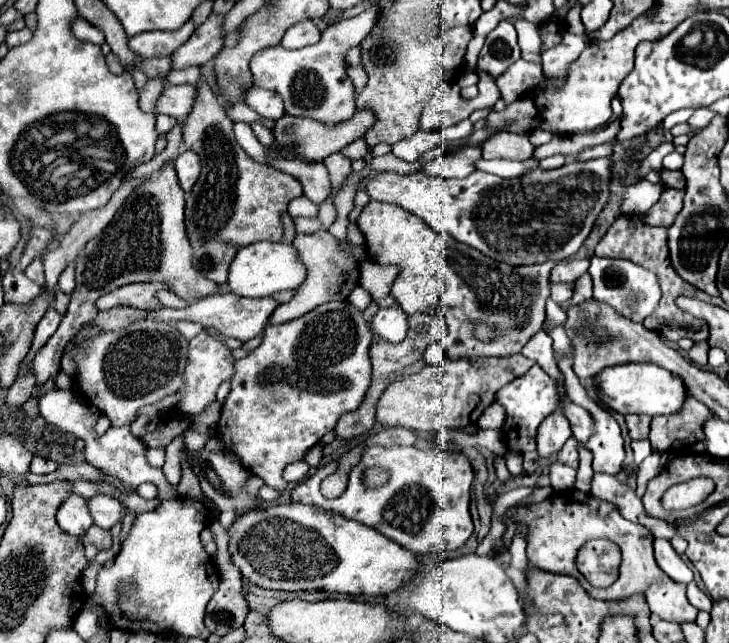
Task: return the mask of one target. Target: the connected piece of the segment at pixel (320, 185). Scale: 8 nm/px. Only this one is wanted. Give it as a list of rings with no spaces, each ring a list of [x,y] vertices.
[[[274,148],[274,158],[270,158],[268,164],[276,166],[278,170],[282,170],[282,172],[294,176],[296,180],[300,180],[300,184],[304,188],[304,194],[314,204],[320,204],[320,200],[326,200],[330,196],[330,188],[332,188],[330,174],[328,174],[328,170],[326,170],[326,166],[322,162],[318,162],[318,164],[304,164],[300,160],[286,160]]]

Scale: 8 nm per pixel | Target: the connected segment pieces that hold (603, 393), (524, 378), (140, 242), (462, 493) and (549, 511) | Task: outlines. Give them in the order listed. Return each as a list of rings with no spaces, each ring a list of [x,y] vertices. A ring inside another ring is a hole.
[[[630,362],[630,364],[604,368],[596,376],[596,386],[598,386],[600,400],[604,404],[614,404],[614,412],[620,412],[620,414],[648,414],[648,416],[672,414],[682,408],[688,396],[688,390],[684,388],[684,382],[680,380],[680,376],[652,362],[642,362],[642,364]]]
[[[534,364],[526,374],[518,376],[516,380],[512,380],[504,388],[500,388],[500,392],[496,394],[496,402],[500,406],[504,406],[504,410],[506,410],[506,422],[504,422],[504,428],[500,430],[502,440],[508,442],[510,450],[530,452],[534,446],[536,428],[558,406],[558,392],[554,388],[552,378],[538,364]]]
[[[172,164],[162,166],[150,176],[148,182],[138,186],[136,192],[126,198],[104,232],[92,238],[84,252],[76,258],[76,288],[72,292],[68,316],[64,316],[58,330],[40,348],[32,362],[36,384],[30,398],[38,398],[40,386],[58,374],[64,346],[86,322],[98,314],[96,300],[120,286],[134,282],[166,282],[176,296],[188,302],[218,292],[218,286],[212,284],[212,280],[200,276],[200,272],[192,268],[192,246],[184,228],[184,190],[178,184]]]
[[[370,446],[360,462],[348,474],[348,488],[340,498],[328,500],[320,494],[320,480],[336,472],[336,462],[318,468],[310,478],[292,490],[292,502],[316,504],[344,518],[366,524],[394,542],[406,546],[416,554],[430,554],[440,550],[460,548],[472,534],[472,518],[468,512],[472,466],[460,452],[444,450],[418,450],[414,446]],[[370,466],[382,466],[390,472],[390,482],[382,488],[366,488],[360,480],[362,472]]]
[[[576,488],[564,490],[564,492],[552,492],[546,500],[532,504],[532,506],[512,506],[506,510],[502,516],[502,522],[508,518],[516,520],[516,534],[526,534],[528,542],[528,562],[532,568],[550,572],[550,574],[566,574],[574,576],[580,580],[584,590],[604,602],[620,602],[628,596],[634,594],[644,594],[646,604],[650,606],[652,614],[664,618],[664,620],[674,620],[674,622],[694,622],[698,608],[694,608],[686,600],[686,584],[674,582],[670,576],[666,576],[654,556],[652,556],[652,540],[654,536],[648,532],[646,526],[638,522],[630,522],[620,516],[618,508],[612,502],[594,498],[590,494],[582,494]],[[592,536],[600,536],[604,540],[614,542],[620,552],[622,552],[622,562],[620,562],[620,574],[614,584],[608,588],[594,588],[586,582],[584,576],[580,576],[576,568],[576,554],[582,548],[582,544],[590,542]]]

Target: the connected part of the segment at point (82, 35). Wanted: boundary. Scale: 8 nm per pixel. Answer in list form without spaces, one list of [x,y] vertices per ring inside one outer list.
[[[80,16],[72,22],[72,34],[82,42],[92,42],[92,44],[98,44],[98,46],[104,44],[104,34],[96,26],[88,24],[88,20],[84,20]]]

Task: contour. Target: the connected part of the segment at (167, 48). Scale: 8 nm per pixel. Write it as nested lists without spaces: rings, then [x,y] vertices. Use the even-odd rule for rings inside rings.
[[[188,20],[182,28],[178,28],[174,32],[144,32],[140,36],[132,36],[128,40],[128,46],[140,58],[170,56],[176,48],[180,48],[184,44],[184,40],[188,40],[192,36],[194,28],[196,26],[192,24],[192,20]]]

